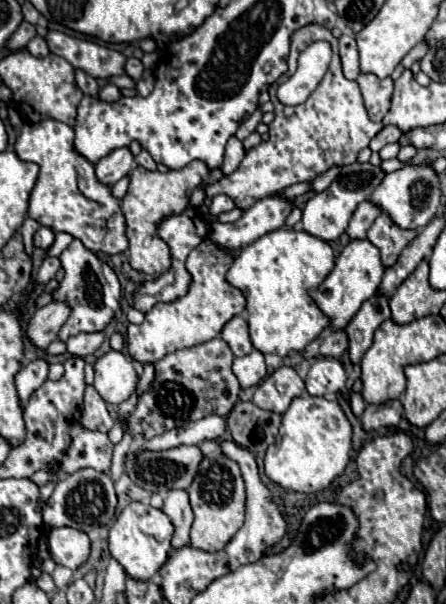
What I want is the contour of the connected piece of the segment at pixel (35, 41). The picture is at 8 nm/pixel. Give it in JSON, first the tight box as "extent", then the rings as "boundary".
{"extent":[27,37,49,57],"boundary":[[[33,37],[29,43],[27,43],[27,51],[33,55],[33,57],[47,57],[49,55],[49,47],[45,43],[43,37]]]}

